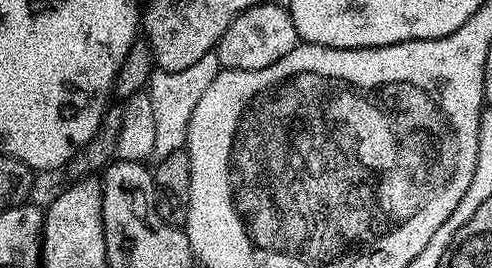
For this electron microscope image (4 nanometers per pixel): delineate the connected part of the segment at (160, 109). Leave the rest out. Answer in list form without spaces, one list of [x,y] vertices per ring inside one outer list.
[[[217,52],[205,54],[200,61],[188,65],[185,69],[163,71],[156,69],[150,75],[146,94],[152,101],[155,116],[156,142],[153,145],[153,156],[159,160],[174,151],[181,150],[186,143],[187,127],[191,123],[192,112],[196,109],[196,102],[200,101],[204,92],[212,85],[222,68],[219,65]]]

